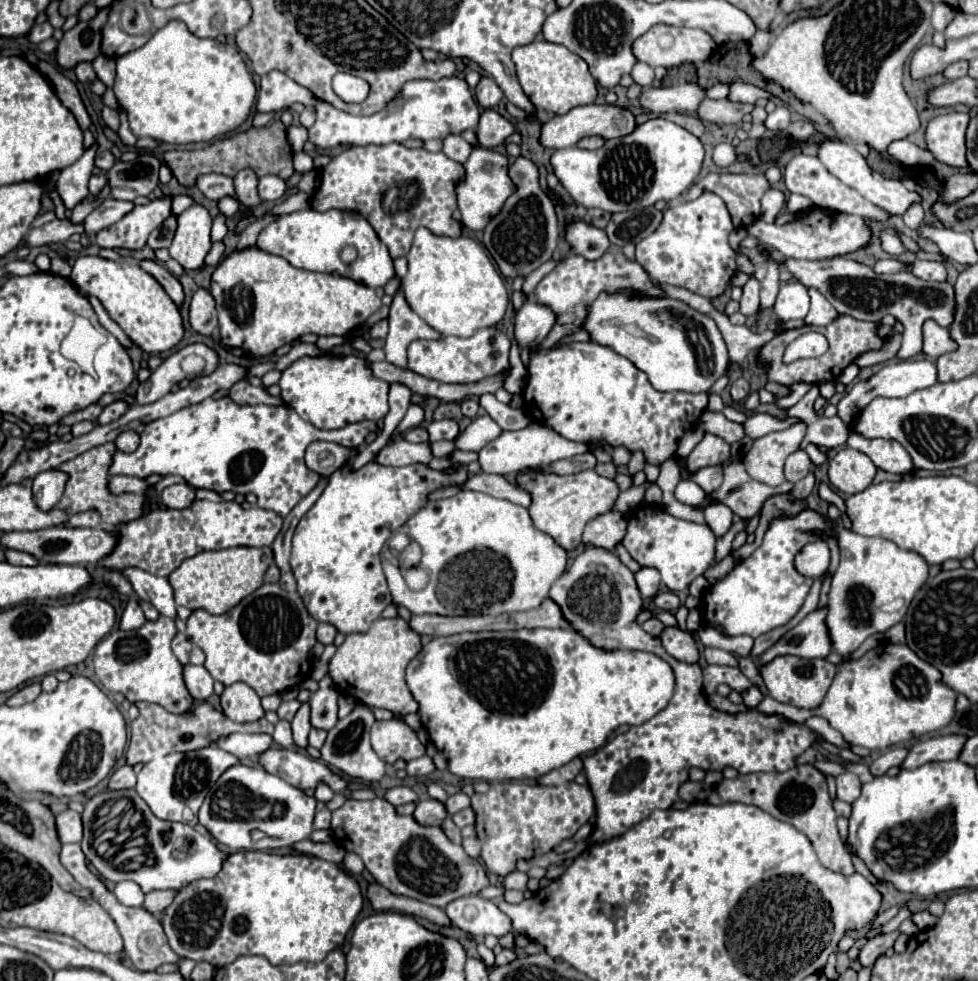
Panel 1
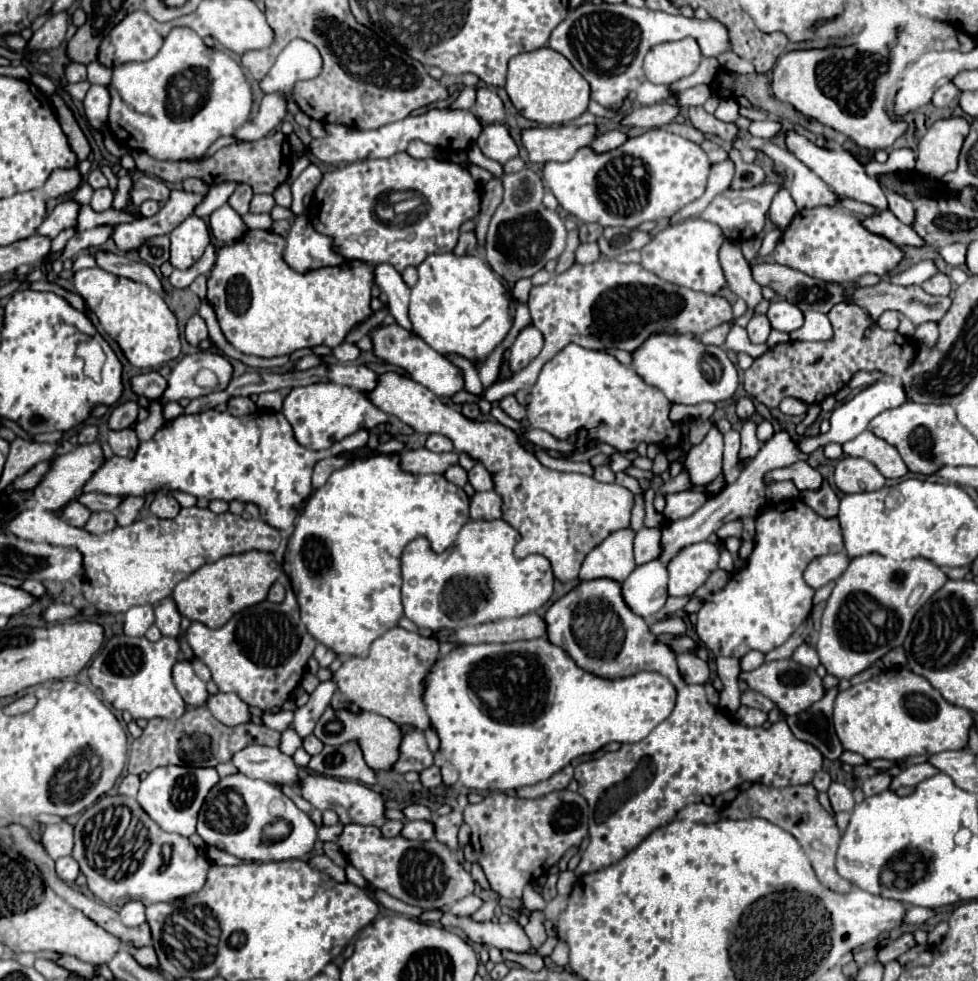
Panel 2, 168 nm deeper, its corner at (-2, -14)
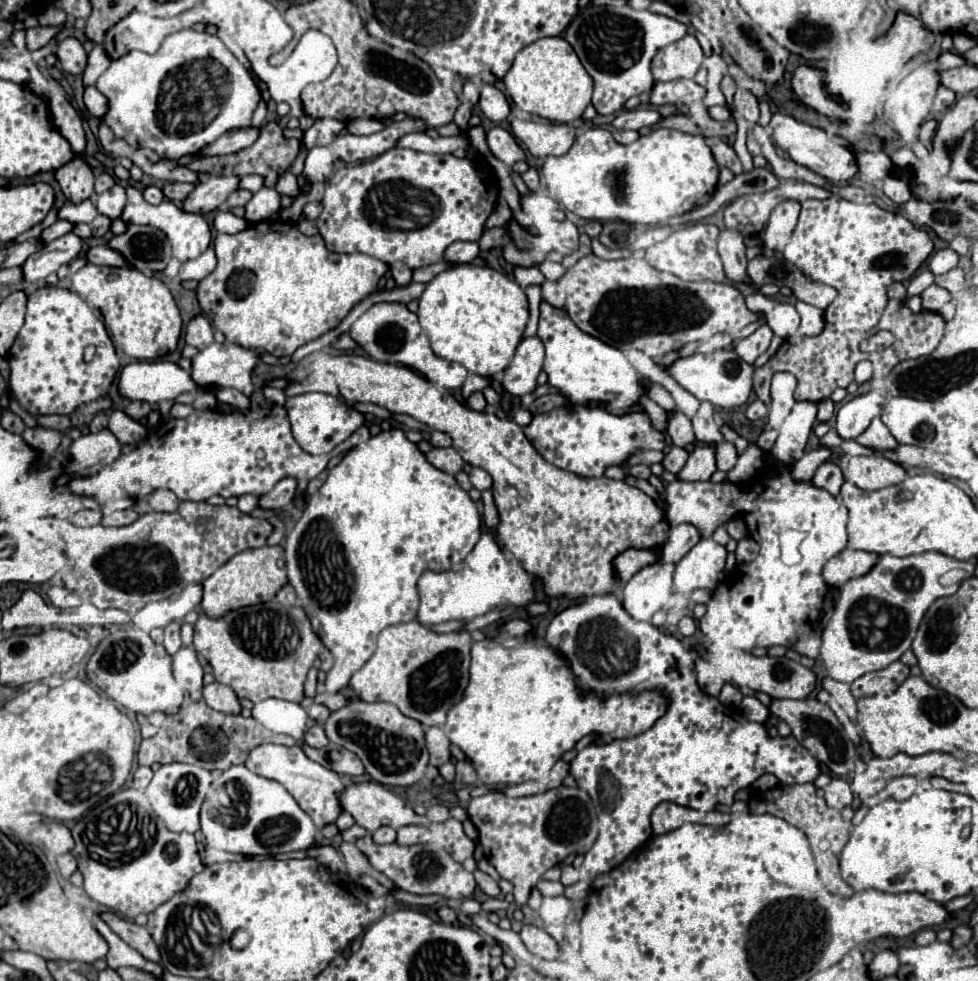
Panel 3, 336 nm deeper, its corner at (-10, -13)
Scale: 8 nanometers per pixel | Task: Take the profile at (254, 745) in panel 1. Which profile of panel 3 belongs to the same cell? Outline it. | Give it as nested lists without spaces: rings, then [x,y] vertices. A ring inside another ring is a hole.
[[[272,743],[260,745],[248,753],[246,767],[260,777],[266,777],[266,779],[272,779],[272,781],[278,781],[280,785],[284,785],[286,791],[298,801],[300,809],[312,817],[316,829],[322,829],[324,825],[334,823],[338,819],[338,815],[342,813],[340,795],[346,789],[346,785],[342,783],[342,777],[338,773],[322,767],[320,763],[308,759],[298,745],[294,745],[294,747],[272,745]]]

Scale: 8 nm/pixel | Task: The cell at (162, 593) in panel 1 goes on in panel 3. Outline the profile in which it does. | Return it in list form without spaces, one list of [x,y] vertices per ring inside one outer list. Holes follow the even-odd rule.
[[[178,623],[166,627],[166,631],[164,631],[164,647],[166,647],[166,653],[168,655],[174,655],[182,647],[182,641],[180,641],[180,625]]]

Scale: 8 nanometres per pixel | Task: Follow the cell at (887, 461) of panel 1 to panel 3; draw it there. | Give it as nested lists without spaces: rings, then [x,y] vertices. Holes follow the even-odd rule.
[[[874,417],[868,429],[856,437],[856,441],[872,449],[894,449],[898,445],[898,441],[892,437],[888,427],[880,421],[880,417]]]

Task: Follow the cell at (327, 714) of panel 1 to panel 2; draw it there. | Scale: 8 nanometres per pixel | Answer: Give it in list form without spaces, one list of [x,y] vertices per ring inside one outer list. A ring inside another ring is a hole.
[[[332,706],[326,708],[326,712],[320,716],[320,720],[316,722],[314,728],[314,736],[324,742],[324,744],[344,744],[350,740],[358,740],[360,746],[364,748],[364,758],[366,764],[372,770],[390,770],[390,766],[398,760],[398,742],[402,738],[402,730],[398,724],[390,722],[384,716],[378,714],[370,714],[370,712],[362,712],[362,714],[352,714],[348,710],[334,710]]]

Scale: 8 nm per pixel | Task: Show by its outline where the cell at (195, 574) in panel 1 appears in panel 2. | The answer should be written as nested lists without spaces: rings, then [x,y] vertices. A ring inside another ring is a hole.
[[[252,550],[244,554],[224,556],[218,562],[204,564],[194,574],[178,582],[172,592],[172,600],[176,602],[180,614],[188,620],[202,622],[208,628],[222,628],[240,610],[262,602],[280,574],[282,568],[276,562],[276,556],[270,552]]]

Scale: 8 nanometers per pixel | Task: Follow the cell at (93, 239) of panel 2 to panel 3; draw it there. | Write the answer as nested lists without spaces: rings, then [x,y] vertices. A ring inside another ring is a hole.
[[[66,233],[60,239],[54,239],[50,245],[42,247],[38,253],[32,253],[22,265],[22,281],[36,283],[50,273],[56,273],[60,265],[70,263],[82,249],[82,239],[74,233]]]

